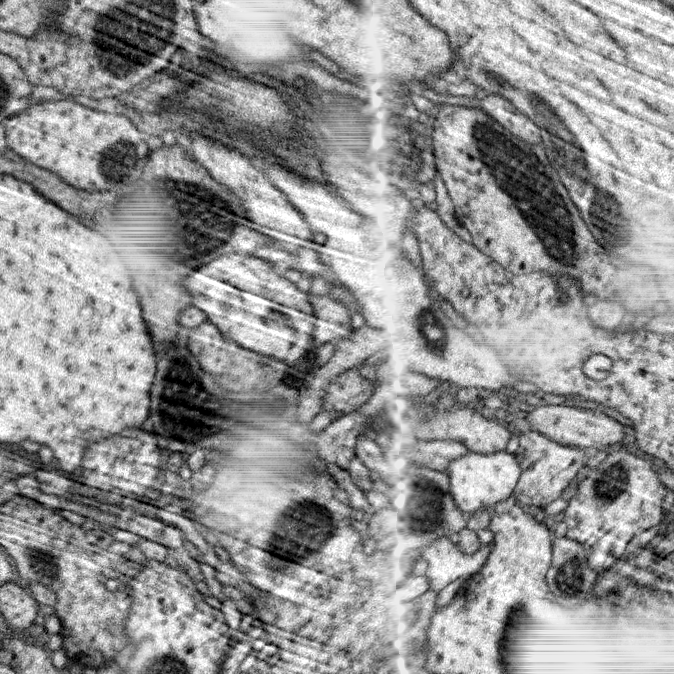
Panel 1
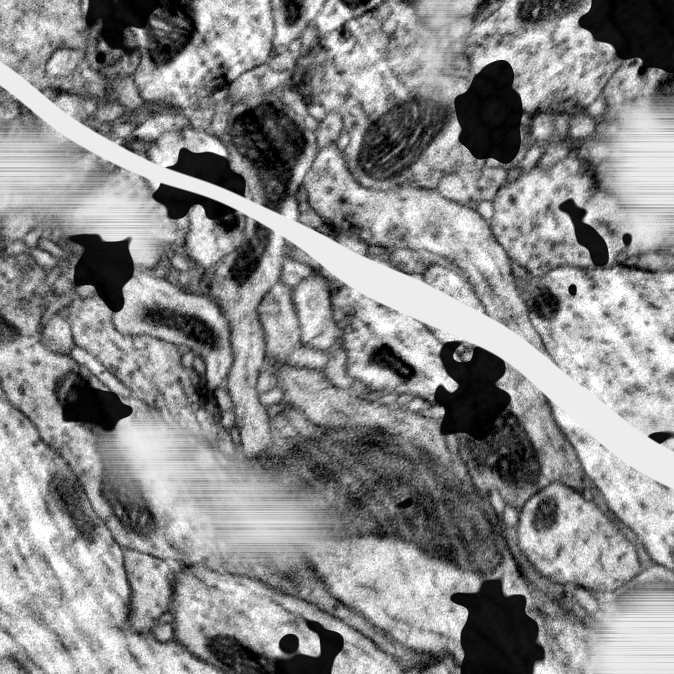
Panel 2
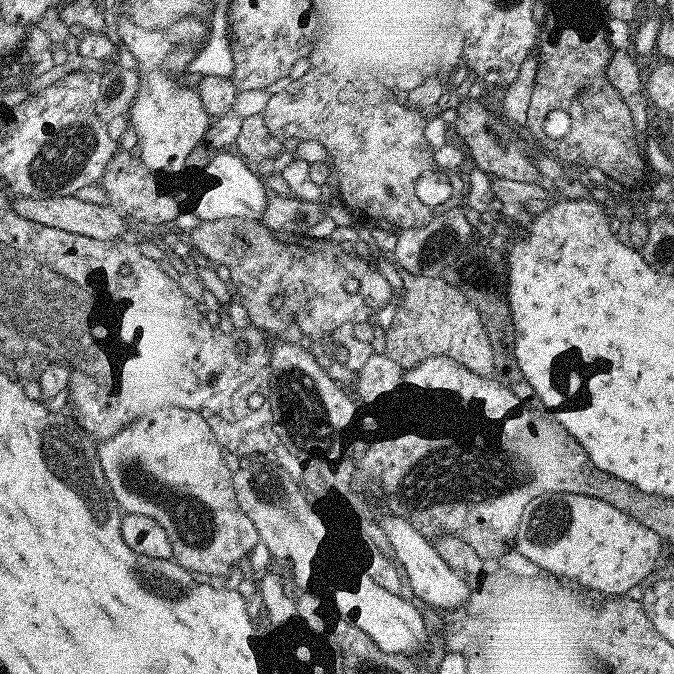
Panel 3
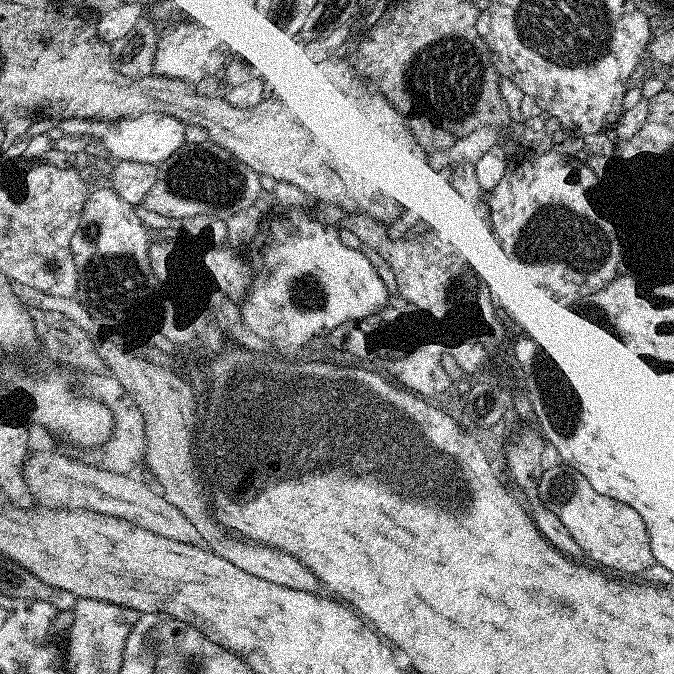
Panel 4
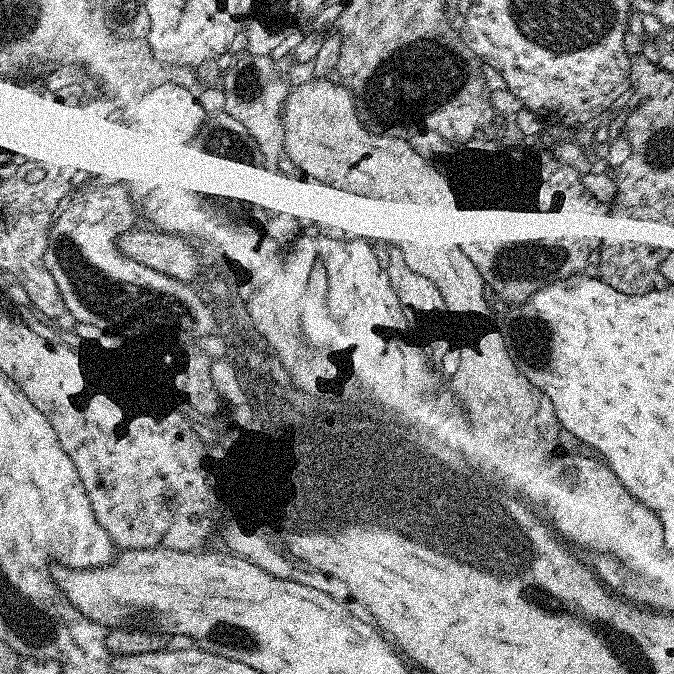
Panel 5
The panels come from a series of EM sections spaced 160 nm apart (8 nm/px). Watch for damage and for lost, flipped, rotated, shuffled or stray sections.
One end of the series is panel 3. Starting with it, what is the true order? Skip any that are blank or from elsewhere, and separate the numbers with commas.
3, 1, 2, 5, 4

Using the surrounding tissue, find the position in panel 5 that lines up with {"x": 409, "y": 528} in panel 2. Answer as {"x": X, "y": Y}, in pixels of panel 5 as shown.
{"x": 424, "y": 548}

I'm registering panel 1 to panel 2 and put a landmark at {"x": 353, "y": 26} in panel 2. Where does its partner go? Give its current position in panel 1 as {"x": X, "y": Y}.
{"x": 342, "y": 662}

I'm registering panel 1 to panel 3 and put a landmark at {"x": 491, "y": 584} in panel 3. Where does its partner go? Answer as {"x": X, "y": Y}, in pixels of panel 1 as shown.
{"x": 169, "y": 95}

